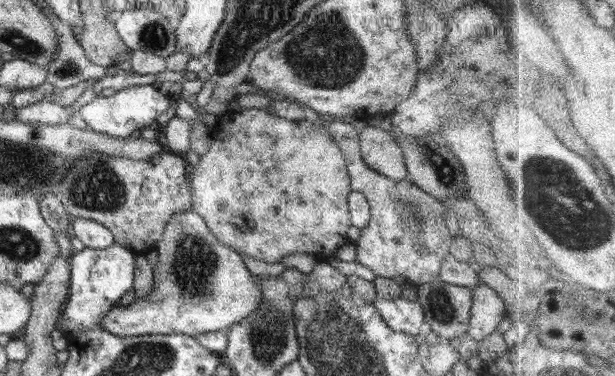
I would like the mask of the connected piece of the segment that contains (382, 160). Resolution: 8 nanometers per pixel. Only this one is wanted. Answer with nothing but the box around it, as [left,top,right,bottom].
[360,125,408,180]

